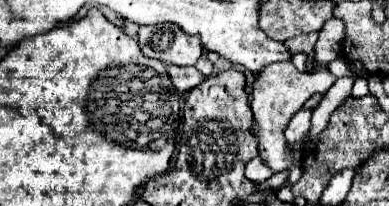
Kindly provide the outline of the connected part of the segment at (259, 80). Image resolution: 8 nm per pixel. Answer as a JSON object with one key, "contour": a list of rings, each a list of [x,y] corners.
{"contour":[[[289,61],[271,63],[255,77],[253,101],[251,101],[255,121],[253,121],[251,131],[259,139],[259,157],[265,161],[265,165],[273,173],[287,171],[295,163],[299,163],[299,151],[291,151],[285,139],[285,127],[289,125],[291,117],[303,107],[303,103],[311,95],[327,93],[335,81],[337,77],[329,71],[329,67],[317,67],[311,73],[303,73],[303,71],[297,71],[297,67]]]}

